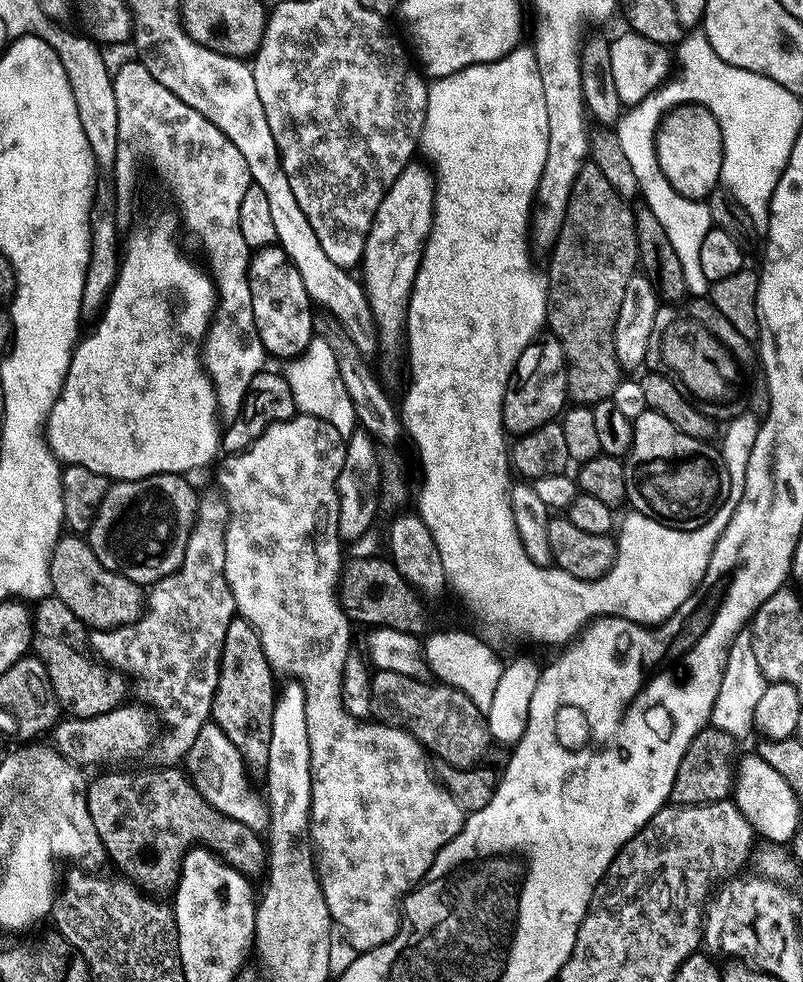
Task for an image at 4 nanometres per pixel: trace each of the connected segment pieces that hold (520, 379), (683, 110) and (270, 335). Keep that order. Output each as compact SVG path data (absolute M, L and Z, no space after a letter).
M541 334L522 350L522 358L518 358L512 371L502 402L504 431L513 437L525 436L530 430L538 430L538 426L553 423L569 400L568 367L562 346L556 336Z
M681 106L669 113L657 133L660 168L675 190L691 202L703 201L717 191L724 147L714 114L699 106Z
M278 246L261 248L251 253L248 262L250 298L254 306L254 322L262 338L262 346L269 357L277 356L281 362L295 360L306 350L314 335L312 329L312 299L302 286L302 277L290 258Z

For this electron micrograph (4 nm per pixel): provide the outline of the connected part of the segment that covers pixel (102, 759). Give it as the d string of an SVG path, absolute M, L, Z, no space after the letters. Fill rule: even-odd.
M125 702L120 707L94 718L64 718L54 729L55 747L70 763L89 770L95 764L100 766L120 766L123 760L140 756L152 744L156 736L158 716L151 707L143 703Z

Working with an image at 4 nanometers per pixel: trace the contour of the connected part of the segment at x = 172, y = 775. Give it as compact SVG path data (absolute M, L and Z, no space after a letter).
M164 766L168 768L152 768L149 772L120 772L124 770L104 770L97 780L89 779L87 781L88 804L90 819L94 822L94 830L98 830L98 838L102 842L106 856L109 856L118 867L121 868L123 875L134 882L147 886L153 893L164 894L160 892L171 893L176 887L176 883L180 881L180 864L184 860L184 853L197 846L203 846L211 849L217 856L224 857L224 861L230 866L234 866L234 870L238 870L242 875L249 878L256 878L256 875L263 873L266 868L266 844L262 839L261 833L250 830L250 826L242 826L242 822L238 822L234 818L230 818L226 814L222 814L218 810L214 810L214 806L210 806L210 802L206 802L206 798L192 784L187 771L176 769L176 766Z

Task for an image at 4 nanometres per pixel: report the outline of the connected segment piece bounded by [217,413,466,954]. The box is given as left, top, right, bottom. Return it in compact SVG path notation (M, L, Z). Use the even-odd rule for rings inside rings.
M299 413L293 416L289 420L283 420L282 423L274 423L259 436L258 439L243 453L233 453L227 455L226 459L220 466L218 470L218 482L219 489L224 493L224 497L227 498L228 506L228 529L226 530L226 566L224 567L224 573L226 574L226 582L230 586L230 590L234 594L234 602L236 603L236 610L239 616L239 619L250 622L254 626L254 630L258 635L260 635L260 641L262 642L262 650L266 654L266 658L270 662L273 673L280 674L284 673L287 677L295 678L300 681L300 684L304 687L304 693L306 694L306 734L310 734L310 766L312 767L312 847L316 853L316 862L318 865L318 871L320 873L320 885L322 886L322 894L326 898L326 906L330 910L332 915L332 923L335 927L342 929L346 934L346 938L350 938L350 946L354 946L354 950L357 954L362 952L369 952L374 950L378 946L383 944L389 944L390 941L396 936L397 930L400 929L400 917L401 913L398 909L401 907L402 901L417 884L423 880L424 875L430 870L430 866L434 862L434 858L442 850L442 846L446 846L448 843L454 839L455 836L460 833L460 829L464 826L464 821L466 819L466 813L459 808L451 798L451 795L445 787L438 783L436 784L435 780L432 778L431 774L428 773L428 764L427 760L430 760L429 753L424 749L423 746L419 744L417 740L405 732L401 728L394 728L390 724L385 724L383 722L375 722L376 724L359 724L354 717L348 716L347 712L344 710L344 700L340 697L340 687L344 684L344 667L348 664L348 643L352 640L352 631L354 631L353 625L350 623L348 615L344 612L344 607L340 605L340 597L338 595L338 589L340 586L340 578L342 575L342 559L340 560L340 546L342 546L342 539L339 534L338 522L338 492L337 492L337 480L338 475L342 472L342 465L345 462L345 446L347 441L340 438L338 430L334 429L329 423L322 422L318 418L314 418L313 415L306 415L304 413Z

